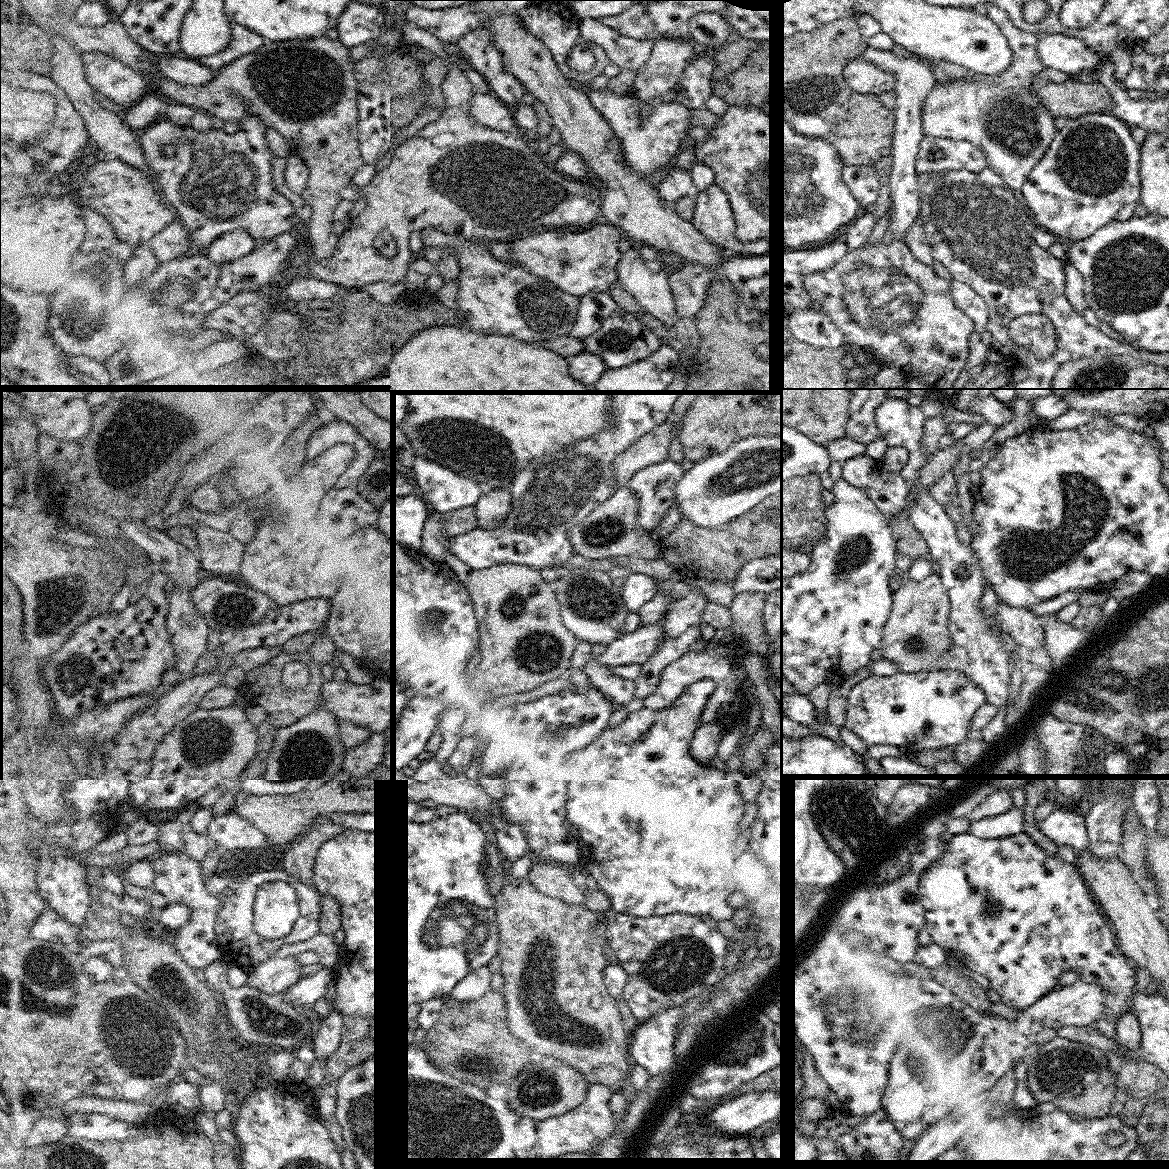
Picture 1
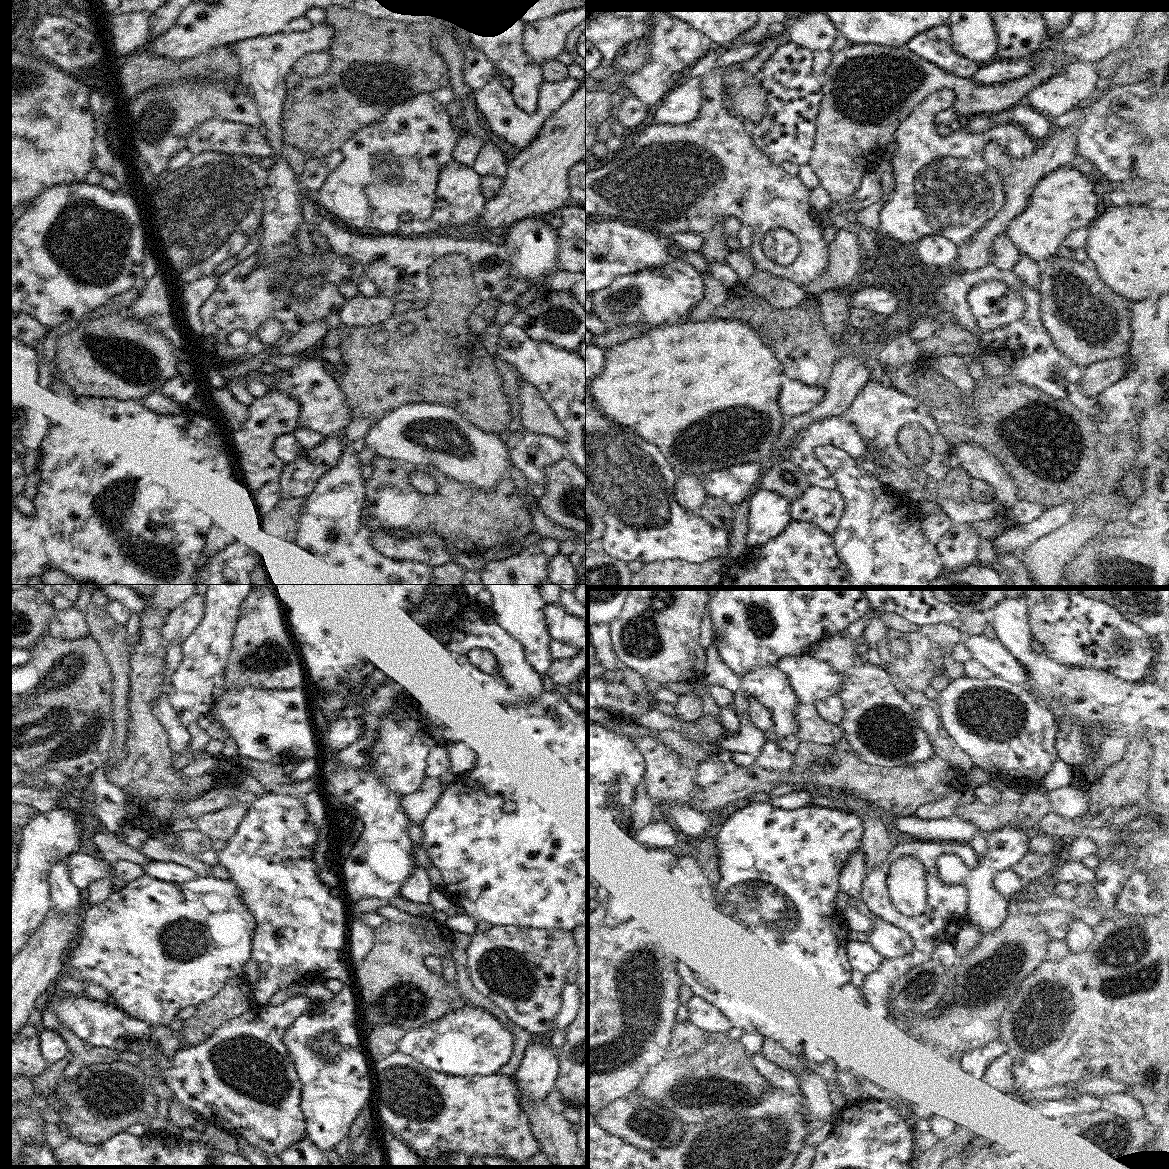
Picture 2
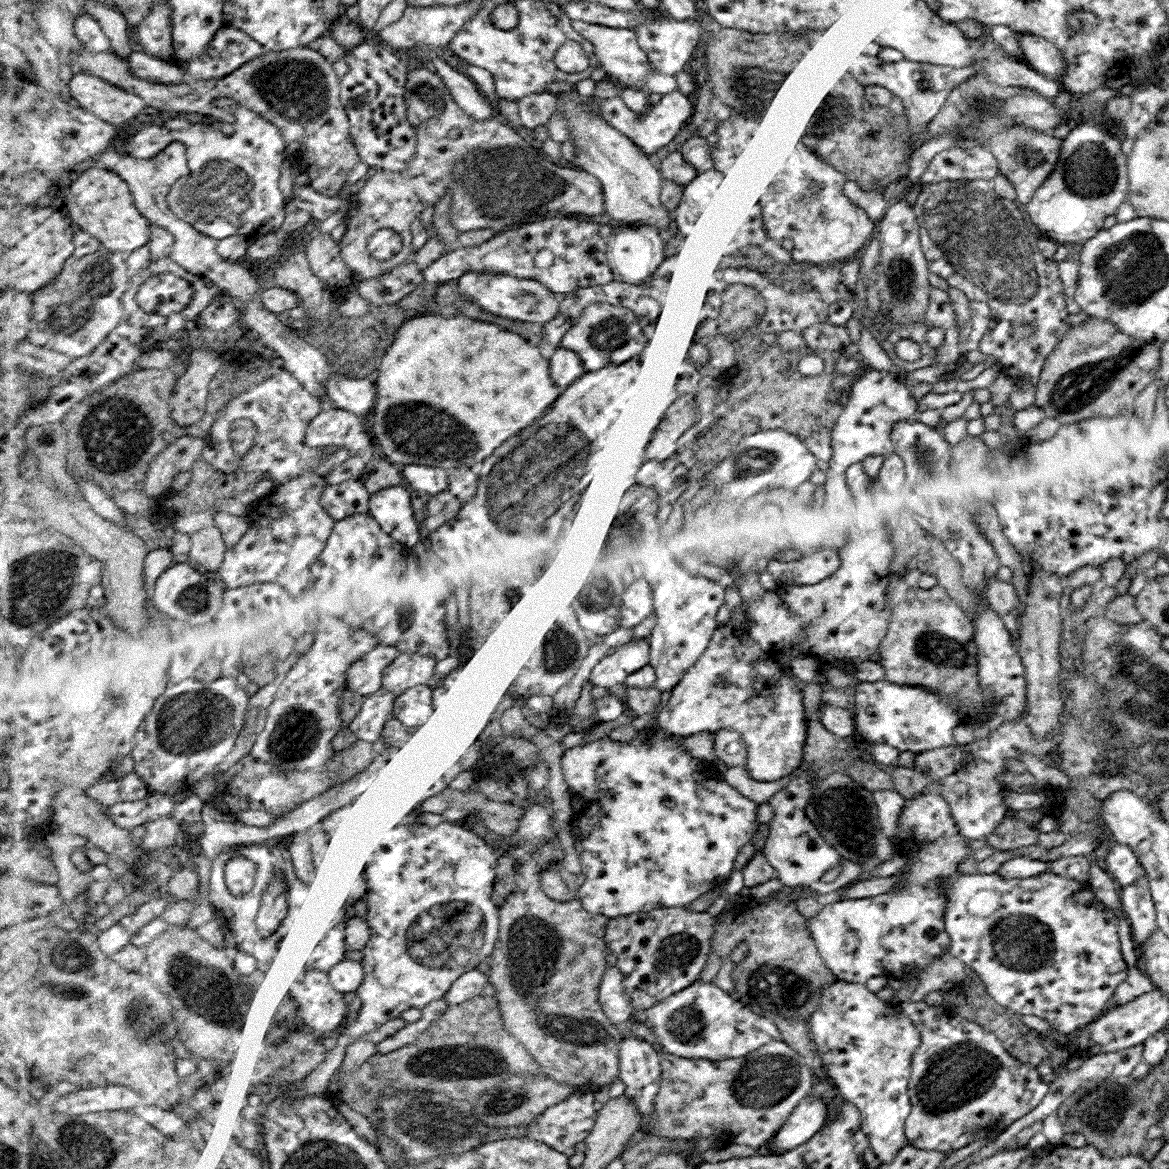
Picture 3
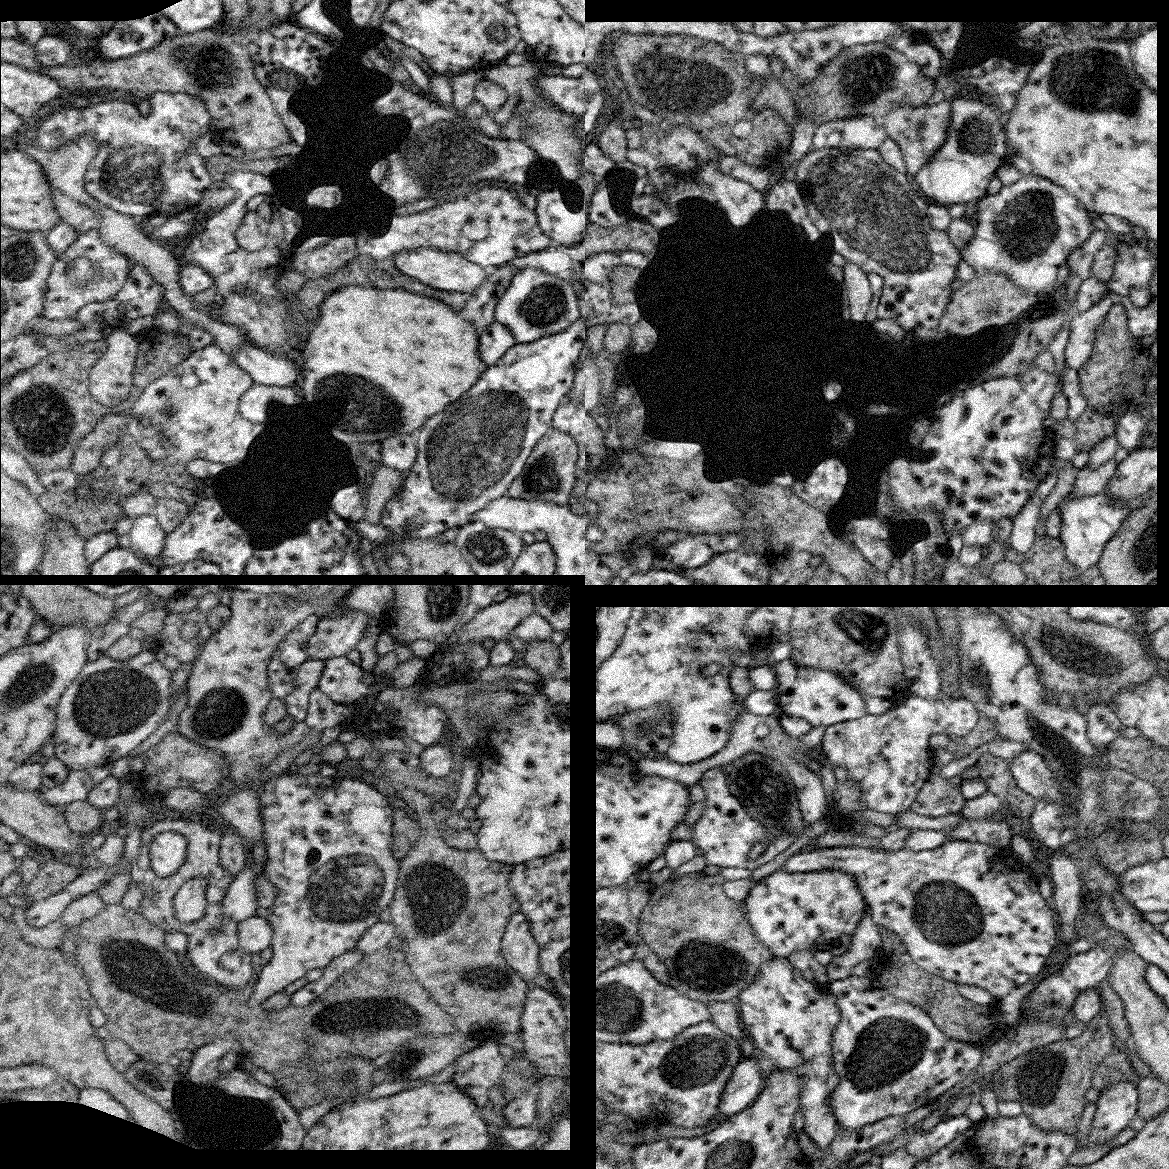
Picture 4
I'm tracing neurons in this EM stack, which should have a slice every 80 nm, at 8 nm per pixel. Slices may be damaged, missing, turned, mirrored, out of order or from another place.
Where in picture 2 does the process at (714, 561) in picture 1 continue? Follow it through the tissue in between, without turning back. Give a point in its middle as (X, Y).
(478, 520)

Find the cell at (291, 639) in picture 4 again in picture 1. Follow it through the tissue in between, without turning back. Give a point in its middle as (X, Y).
(374, 707)

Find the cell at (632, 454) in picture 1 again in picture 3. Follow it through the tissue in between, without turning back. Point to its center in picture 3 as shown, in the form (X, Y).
(663, 444)

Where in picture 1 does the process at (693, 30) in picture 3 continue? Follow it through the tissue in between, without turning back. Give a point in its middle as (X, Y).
(669, 57)

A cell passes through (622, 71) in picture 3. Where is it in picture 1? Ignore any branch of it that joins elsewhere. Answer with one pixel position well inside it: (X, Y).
(631, 54)

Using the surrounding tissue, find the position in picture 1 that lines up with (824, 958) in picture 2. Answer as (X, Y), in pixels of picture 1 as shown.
(359, 987)

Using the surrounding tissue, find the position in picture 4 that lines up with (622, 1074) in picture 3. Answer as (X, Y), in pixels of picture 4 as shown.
(523, 1019)

